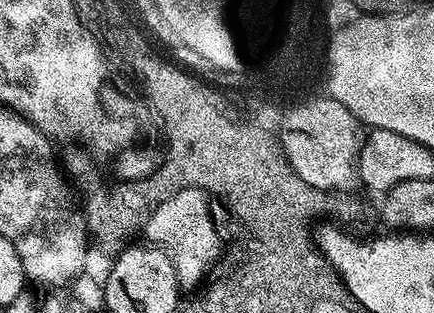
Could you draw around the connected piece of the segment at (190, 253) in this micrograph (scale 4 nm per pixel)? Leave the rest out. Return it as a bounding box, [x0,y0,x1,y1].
[144,189,218,289]

